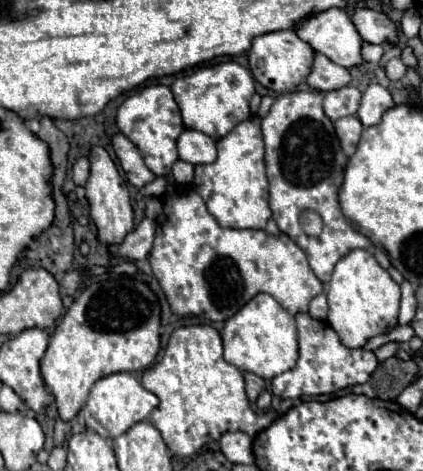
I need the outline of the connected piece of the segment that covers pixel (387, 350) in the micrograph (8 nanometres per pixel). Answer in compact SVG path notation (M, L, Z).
M389 342L379 349L377 349L374 353L379 360L379 362L383 362L383 360L388 359L389 357L395 356L399 350L399 343L397 342Z

